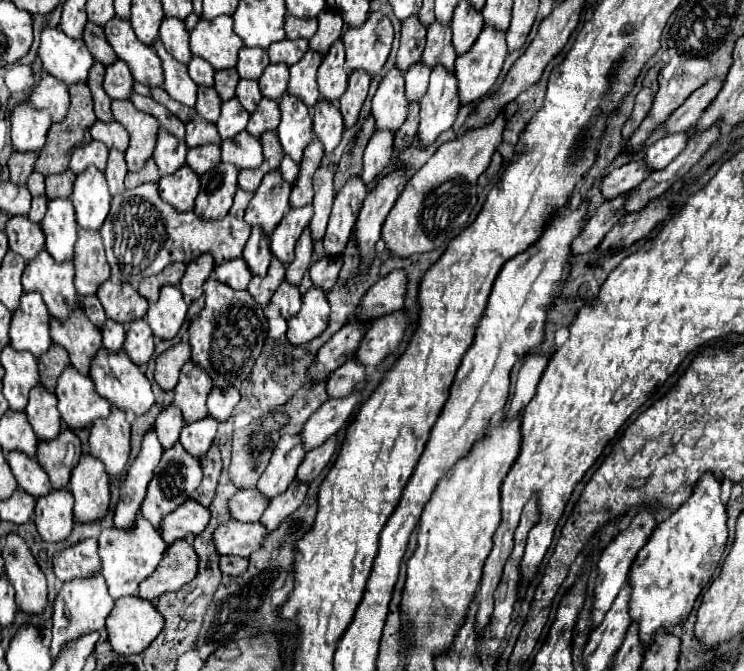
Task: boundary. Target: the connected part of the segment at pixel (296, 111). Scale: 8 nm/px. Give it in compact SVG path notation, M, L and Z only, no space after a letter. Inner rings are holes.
M285 93L279 105L281 105L281 123L277 127L277 133L283 151L291 155L295 163L301 163L303 149L313 139L313 123L309 107L301 99L295 99L291 93Z

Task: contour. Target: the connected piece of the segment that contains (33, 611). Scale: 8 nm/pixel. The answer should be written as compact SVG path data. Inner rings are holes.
M9 533L3 537L3 559L5 573L15 587L15 601L27 615L41 615L47 605L47 583L27 543L17 535Z

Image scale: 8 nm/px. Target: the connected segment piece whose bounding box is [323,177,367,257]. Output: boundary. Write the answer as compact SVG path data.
M359 177L347 181L345 187L335 195L333 211L331 211L327 233L323 239L325 253L329 257L339 257L341 251L345 249L365 195L367 195L367 187Z

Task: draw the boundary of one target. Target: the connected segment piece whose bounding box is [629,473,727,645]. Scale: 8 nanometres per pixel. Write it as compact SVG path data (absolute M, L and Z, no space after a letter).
M705 473L693 487L691 497L655 527L647 545L643 545L635 557L629 575L629 615L631 621L639 625L643 645L653 643L659 629L673 633L673 629L689 617L699 593L713 579L727 545L727 509L719 495L719 481L711 473Z

